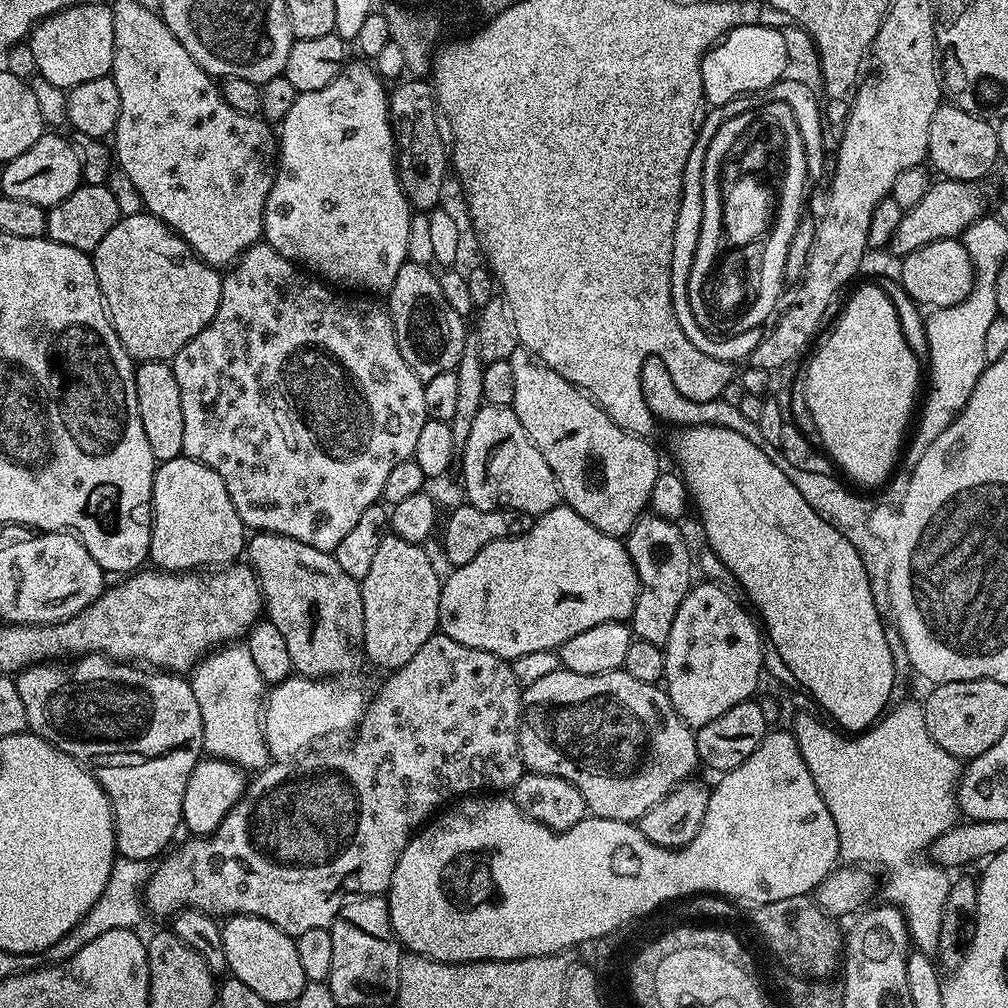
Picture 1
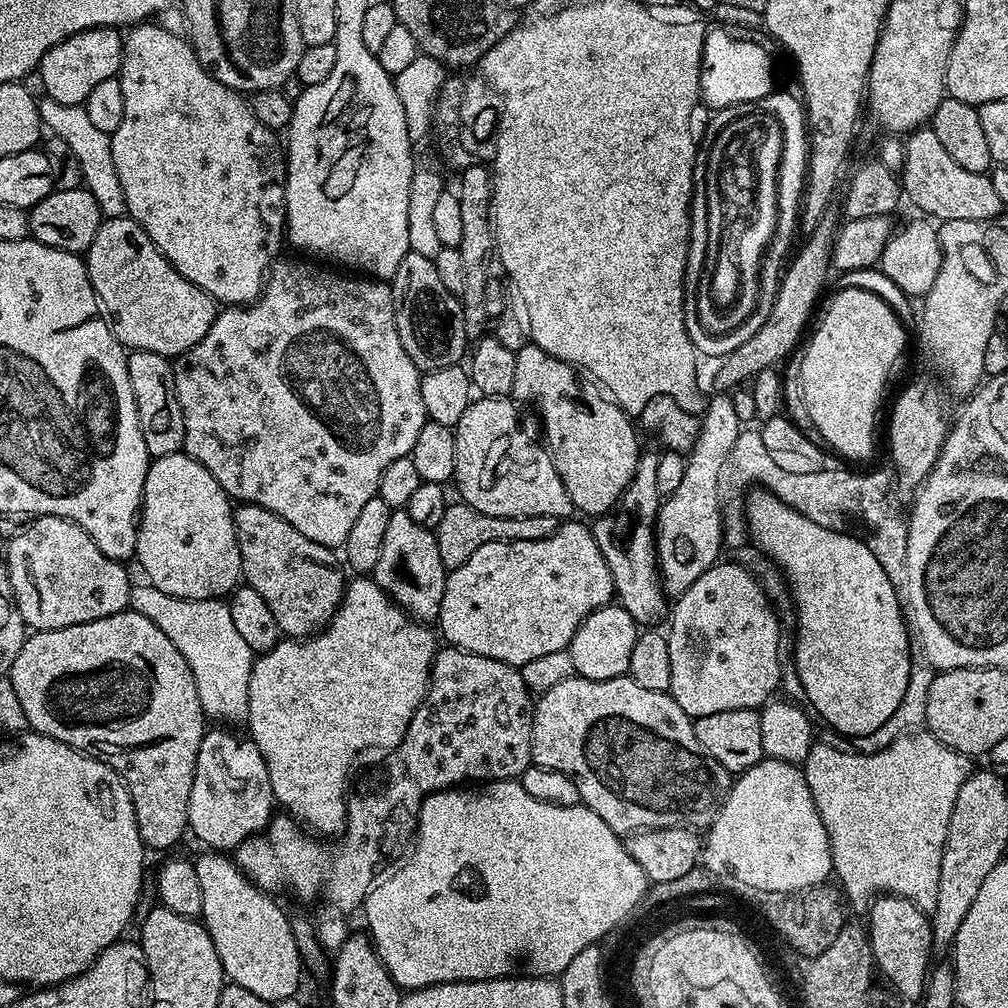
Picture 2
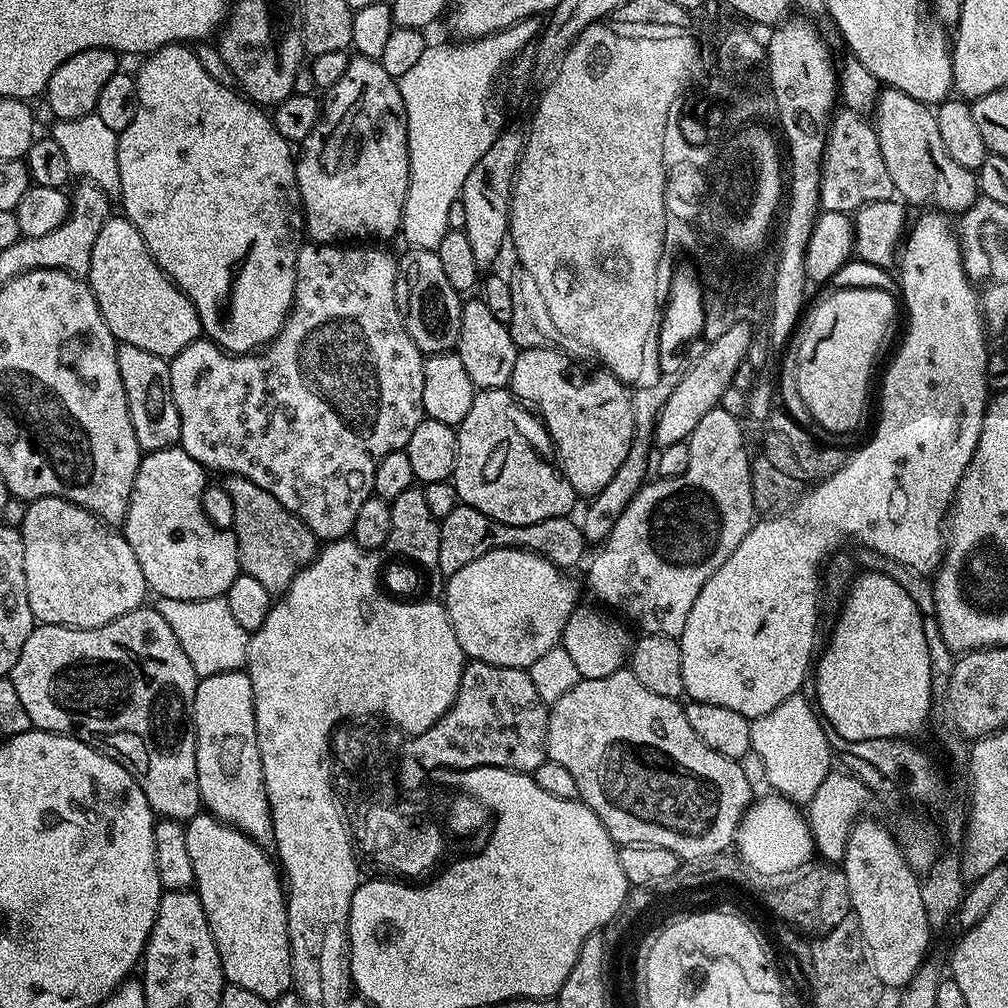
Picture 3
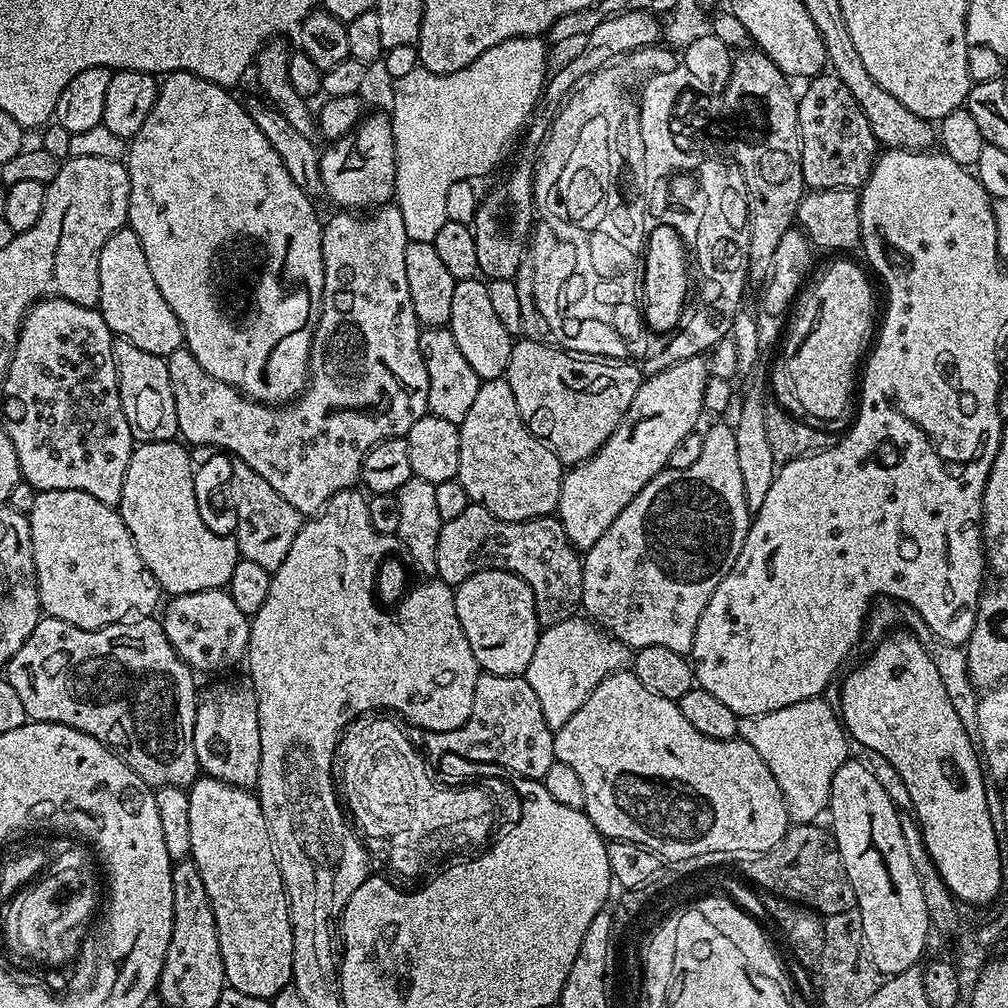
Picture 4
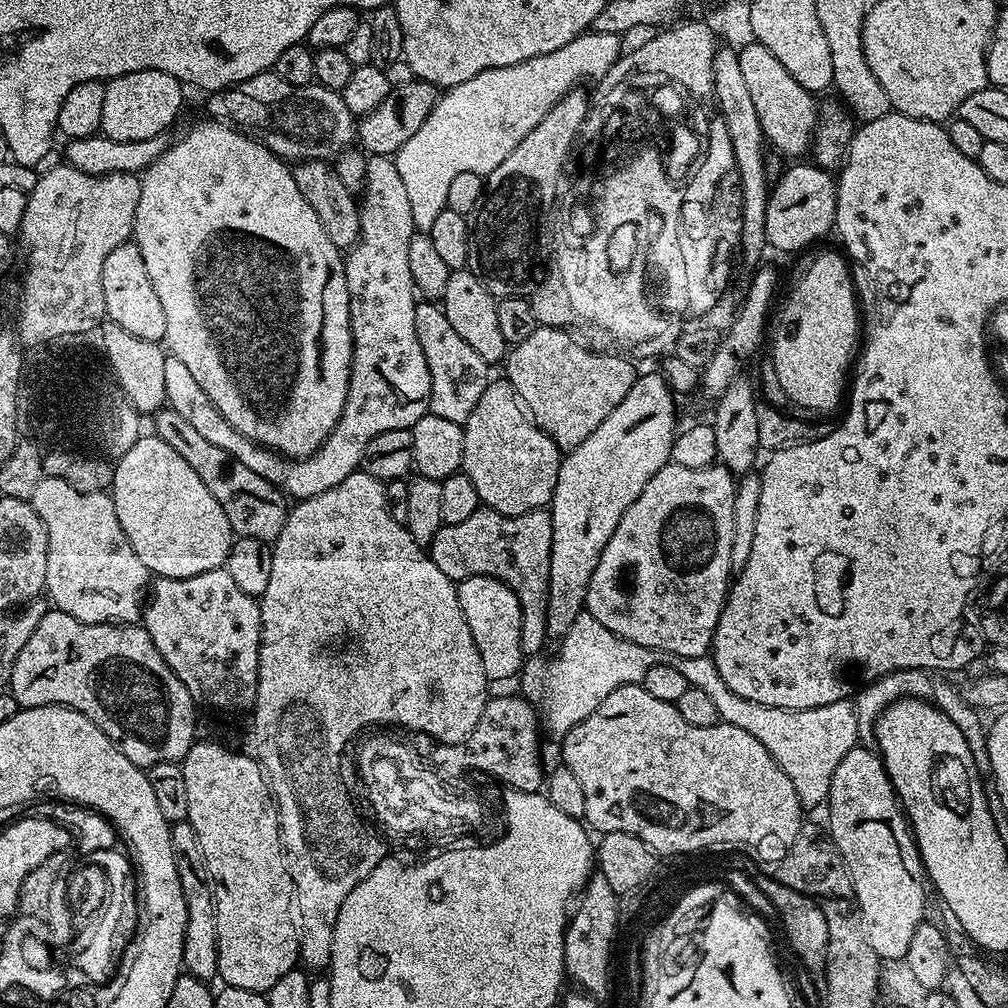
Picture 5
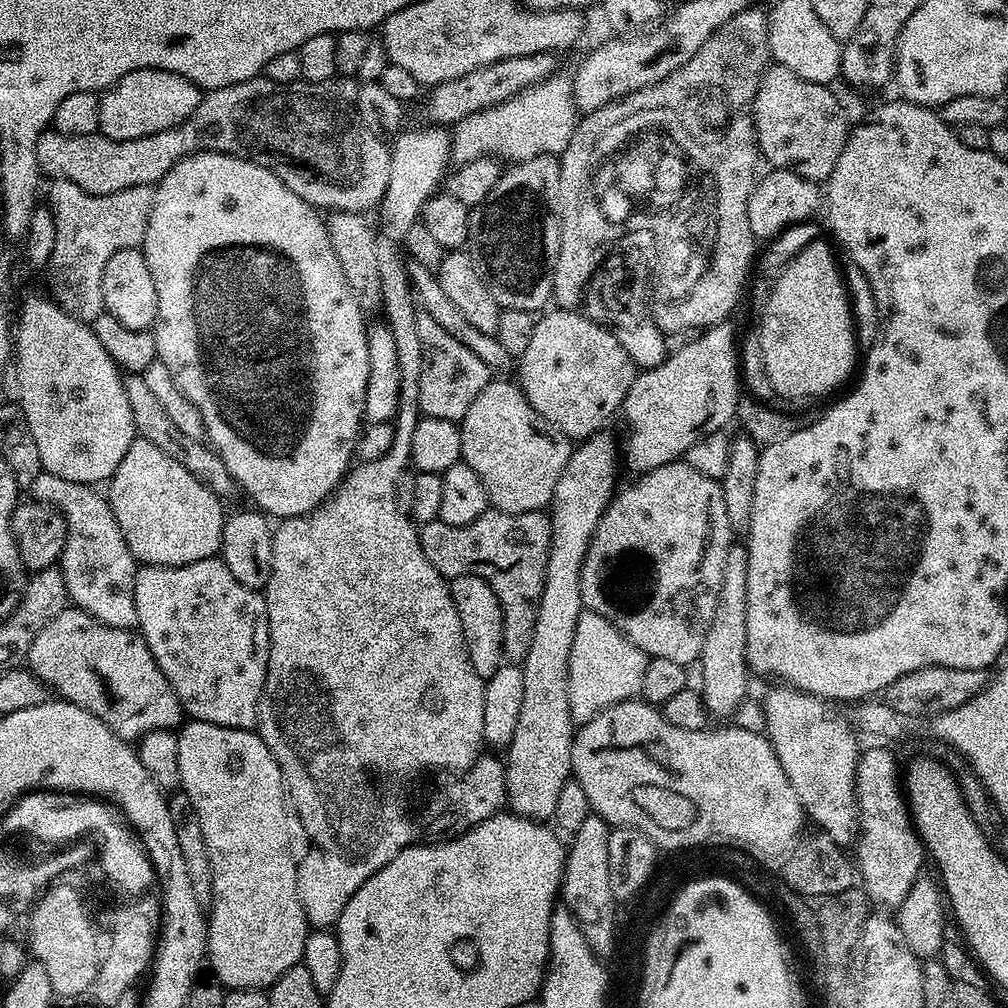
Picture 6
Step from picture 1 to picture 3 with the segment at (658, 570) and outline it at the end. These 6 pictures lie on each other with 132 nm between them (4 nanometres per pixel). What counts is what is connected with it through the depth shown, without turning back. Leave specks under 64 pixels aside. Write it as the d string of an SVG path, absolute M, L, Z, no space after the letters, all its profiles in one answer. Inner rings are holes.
M659 379L656 382L652 380L644 385L639 385L633 391L632 409L634 410L635 432L632 435L630 451L626 454L626 459L619 466L617 473L614 474L613 478L610 478L610 482L603 487L603 490L597 496L587 503L589 505L584 512L584 516L580 518L583 536L587 543L603 543L610 530L613 529L614 522L621 516L622 510L632 500L637 490L643 487L643 484L647 481L646 474L650 472L652 458L650 450L654 448L657 416L661 412L662 406L666 404L666 399L670 398L674 386L674 382L671 379Z

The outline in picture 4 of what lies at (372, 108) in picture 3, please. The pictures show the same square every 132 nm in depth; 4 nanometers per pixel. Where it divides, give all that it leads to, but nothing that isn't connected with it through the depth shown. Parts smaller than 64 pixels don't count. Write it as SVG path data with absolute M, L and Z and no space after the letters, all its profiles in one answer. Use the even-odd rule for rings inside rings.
M365 115L360 123L342 138L331 141L328 149L320 152L320 186L340 210L372 210L389 203L396 190L396 143L392 133L392 121L387 115Z

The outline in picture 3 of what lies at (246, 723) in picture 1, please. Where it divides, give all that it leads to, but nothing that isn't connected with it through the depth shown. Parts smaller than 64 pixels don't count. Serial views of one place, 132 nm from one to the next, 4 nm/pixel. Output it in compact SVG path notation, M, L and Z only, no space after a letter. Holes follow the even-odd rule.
M161 596L155 601L154 607L158 614L162 614L162 618L166 618L166 622L170 622L170 630L174 630L174 638L178 638L178 646L182 646L186 658L190 658L197 677L238 671L247 665L250 633L238 626L224 596L205 600L179 600Z

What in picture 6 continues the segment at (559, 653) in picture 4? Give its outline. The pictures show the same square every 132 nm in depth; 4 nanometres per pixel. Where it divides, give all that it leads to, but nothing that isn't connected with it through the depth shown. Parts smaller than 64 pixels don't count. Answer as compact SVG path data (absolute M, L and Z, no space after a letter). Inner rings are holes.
M581 611L578 630L574 630L574 646L570 646L568 667L568 697L573 721L577 725L585 724L602 710L639 697L642 674L646 674L649 659L641 648L602 618L602 614Z

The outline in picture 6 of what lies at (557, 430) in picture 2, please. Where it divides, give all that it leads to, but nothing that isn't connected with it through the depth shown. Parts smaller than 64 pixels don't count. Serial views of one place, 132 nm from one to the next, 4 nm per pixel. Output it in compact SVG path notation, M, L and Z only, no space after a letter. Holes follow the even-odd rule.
M576 310L545 311L534 326L534 334L526 346L526 354L518 358L520 377L518 383L525 398L538 410L538 414L546 422L550 422L563 436L573 442L586 440L601 431L612 415L621 411L626 394L637 374L635 362L622 350L622 342L603 324L596 324L587 315Z

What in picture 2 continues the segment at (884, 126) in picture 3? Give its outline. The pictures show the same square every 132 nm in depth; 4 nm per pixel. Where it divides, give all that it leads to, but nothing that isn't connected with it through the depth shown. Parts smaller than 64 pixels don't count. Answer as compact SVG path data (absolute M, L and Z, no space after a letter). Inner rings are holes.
M921 126L904 140L904 171L902 173L902 188L920 208L936 208L935 219L946 220L993 220L1001 215L1006 206L1002 198L994 190L991 175L965 170L958 166L954 158L934 134L931 126Z

